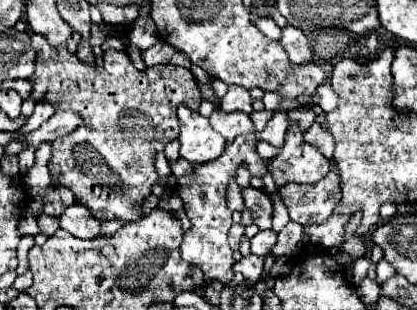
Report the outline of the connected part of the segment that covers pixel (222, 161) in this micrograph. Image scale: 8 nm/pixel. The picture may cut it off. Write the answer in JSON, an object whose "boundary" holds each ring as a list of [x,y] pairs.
{"boundary":[[[236,136],[230,146],[226,146],[224,154],[216,158],[214,162],[206,162],[206,166],[196,166],[196,172],[192,176],[182,176],[176,178],[174,188],[178,196],[184,200],[184,210],[186,216],[192,222],[192,230],[184,232],[184,240],[180,246],[180,254],[186,262],[198,266],[204,272],[204,280],[220,280],[228,284],[234,276],[232,264],[232,248],[228,244],[228,228],[232,226],[232,212],[226,206],[226,186],[228,180],[236,176],[238,164],[248,164],[252,176],[264,176],[268,170],[268,160],[258,156],[256,150],[258,142],[252,140],[250,136]]]}

